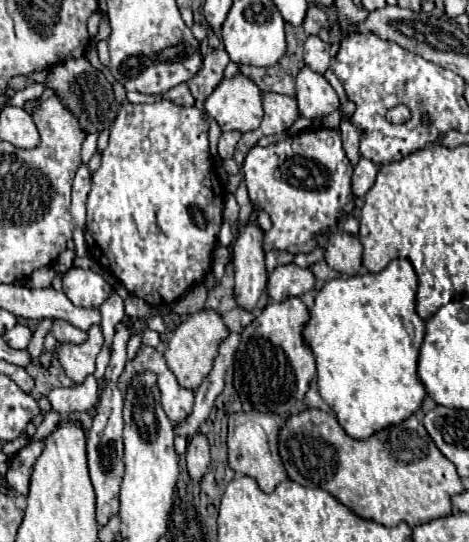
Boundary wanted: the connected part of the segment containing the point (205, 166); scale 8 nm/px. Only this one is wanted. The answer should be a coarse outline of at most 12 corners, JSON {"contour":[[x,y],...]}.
{"contour":[[125,104],[93,258],[151,306],[211,270],[223,188],[195,106]]}

